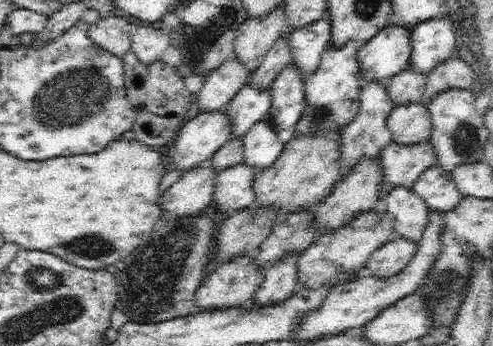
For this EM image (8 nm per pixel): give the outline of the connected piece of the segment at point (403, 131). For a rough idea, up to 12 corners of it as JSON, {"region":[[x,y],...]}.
{"region":[[422,102],[395,104],[386,124],[397,144],[424,143],[432,117]]}

